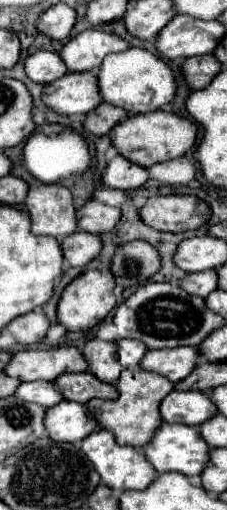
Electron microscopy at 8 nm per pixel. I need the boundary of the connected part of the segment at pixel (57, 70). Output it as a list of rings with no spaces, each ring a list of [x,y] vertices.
[[[35,51],[25,59],[25,73],[31,81],[47,85],[57,77],[67,73],[65,63],[61,61],[59,53],[53,51]]]

